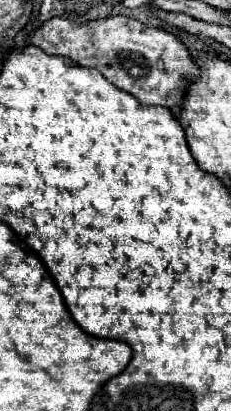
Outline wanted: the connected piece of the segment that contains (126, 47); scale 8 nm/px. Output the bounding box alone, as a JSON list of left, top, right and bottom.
[29,17,197,107]

